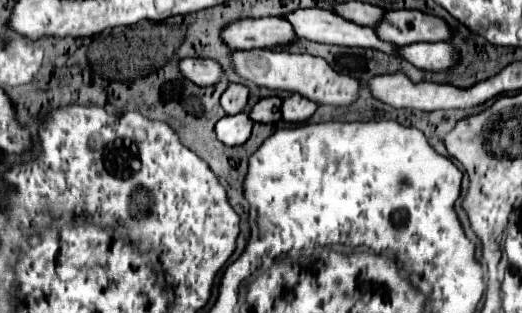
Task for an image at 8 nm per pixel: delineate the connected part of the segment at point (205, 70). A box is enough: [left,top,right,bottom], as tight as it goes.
[179,58,223,86]

